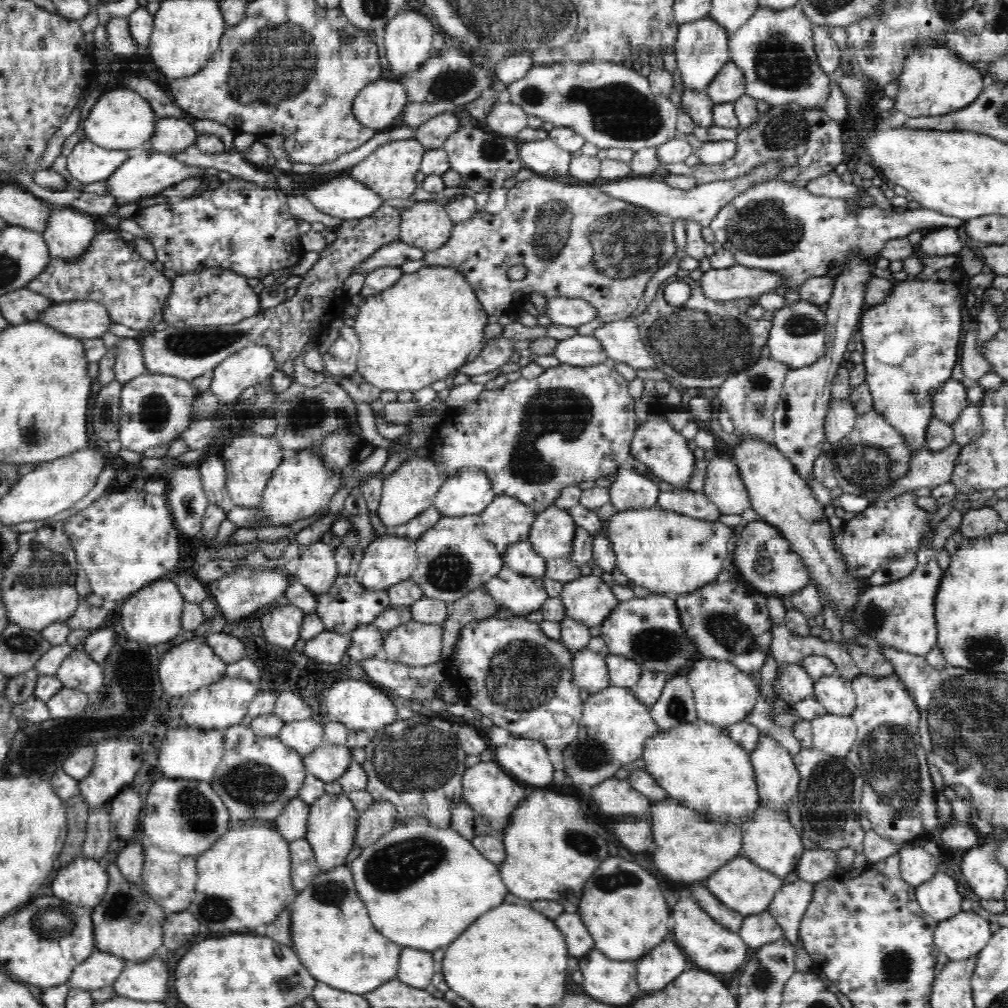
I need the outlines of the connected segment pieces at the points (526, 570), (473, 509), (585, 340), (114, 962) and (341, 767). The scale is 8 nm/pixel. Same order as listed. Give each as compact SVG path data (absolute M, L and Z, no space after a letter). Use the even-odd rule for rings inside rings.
M529 541L514 544L502 559L504 566L518 574L540 580L546 577L546 559L534 551Z
M464 469L452 479L446 479L433 500L433 507L443 518L462 518L462 516L479 516L490 506L497 494L490 481L482 473L472 469Z
M578 335L568 340L560 340L554 354L561 363L582 368L600 366L610 359L604 343L596 335Z
M95 949L84 962L78 964L68 982L70 986L90 990L113 986L128 962L126 957L112 951Z
M330 742L304 758L307 772L316 775L325 783L338 781L354 763L351 748Z

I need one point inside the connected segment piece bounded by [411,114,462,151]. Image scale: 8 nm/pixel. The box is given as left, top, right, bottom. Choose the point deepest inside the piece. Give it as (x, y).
(432, 135)

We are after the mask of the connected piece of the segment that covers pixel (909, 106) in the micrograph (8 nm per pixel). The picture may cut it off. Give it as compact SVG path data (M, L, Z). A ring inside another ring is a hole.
M926 37L920 42L920 48L916 48L917 52L906 57L905 72L898 80L900 89L894 99L894 107L906 116L920 118L960 112L977 102L986 88L987 81L984 80L982 71L952 57L948 51L935 46L933 42L932 37Z

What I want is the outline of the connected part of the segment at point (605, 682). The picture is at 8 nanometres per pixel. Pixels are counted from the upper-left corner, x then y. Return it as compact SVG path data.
M589 648L575 653L572 660L574 683L589 694L598 694L611 686L606 657L592 652Z

